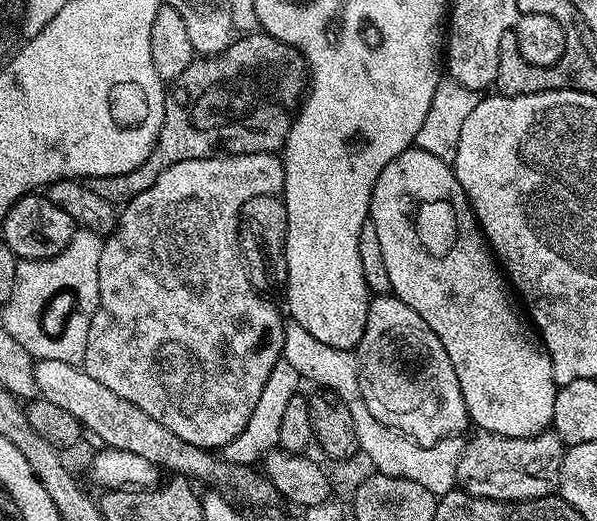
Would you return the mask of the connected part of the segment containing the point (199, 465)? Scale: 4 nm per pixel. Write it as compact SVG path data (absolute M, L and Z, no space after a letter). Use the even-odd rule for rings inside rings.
M44 359L35 360L34 371L37 396L48 403L56 403L56 407L61 407L63 411L76 415L83 430L87 434L95 433L102 440L103 446L133 451L136 455L148 459L148 463L157 465L159 470L171 469L171 474L185 475L195 482L215 481L218 484L215 486L225 487L227 490L238 489L239 495L254 505L266 505L270 500L275 500L274 488L261 472L245 465L233 465L211 450L184 443L184 439L172 435L168 427L160 427L156 419L144 415L144 411L136 407L135 403L120 398L111 388L104 387L92 379L82 367L60 363L60 359Z

